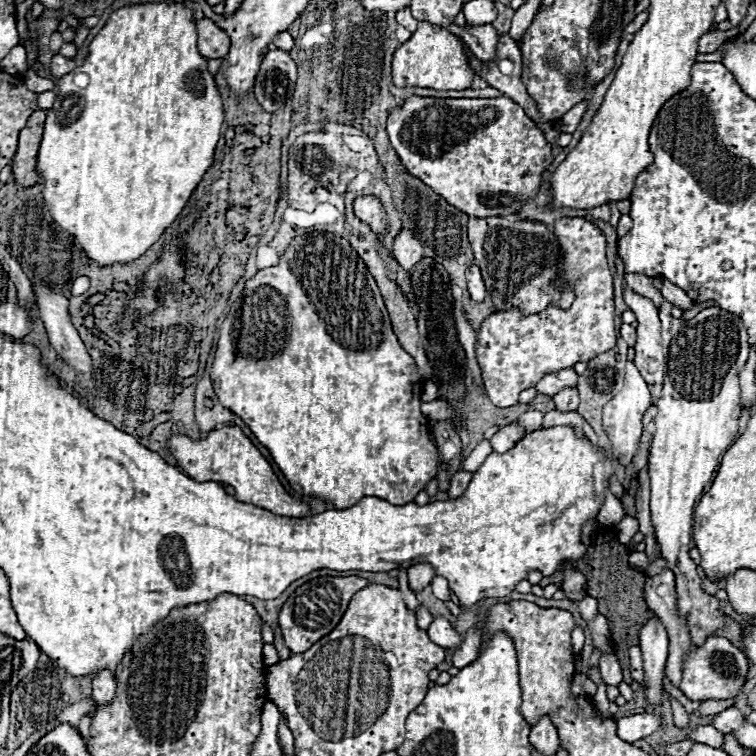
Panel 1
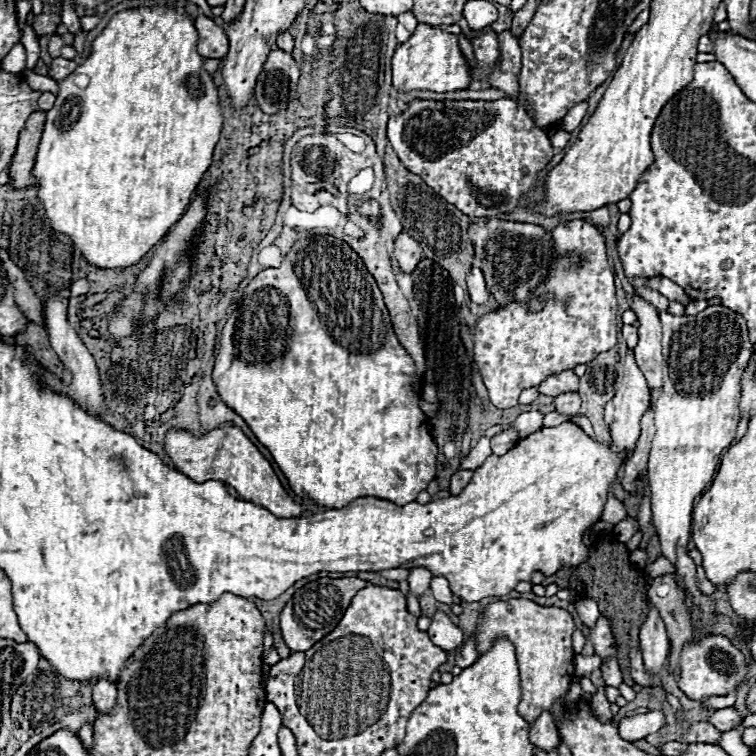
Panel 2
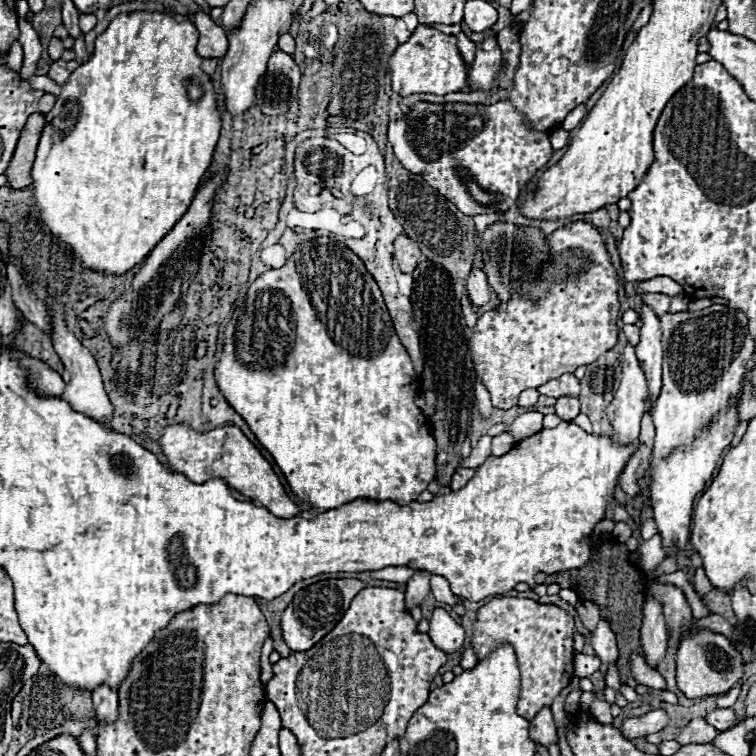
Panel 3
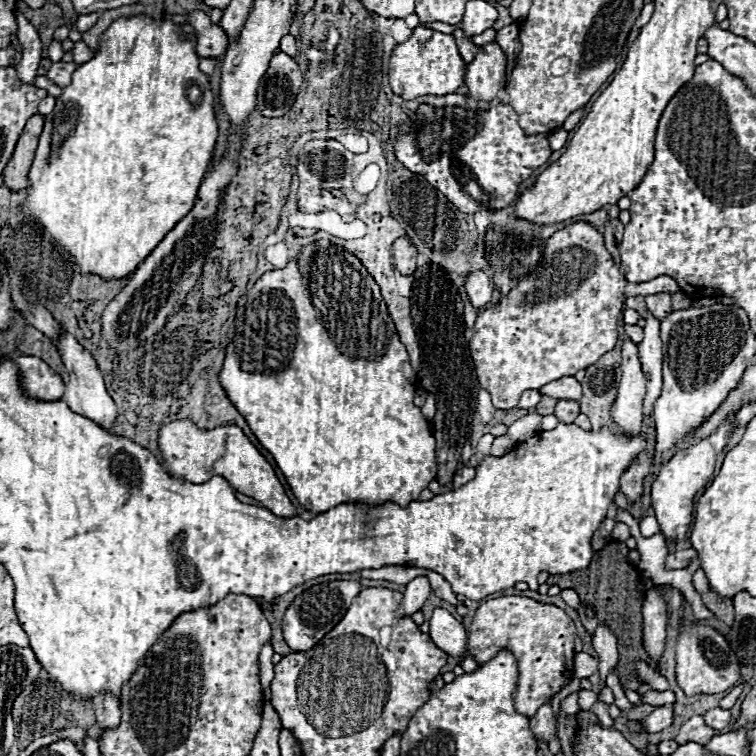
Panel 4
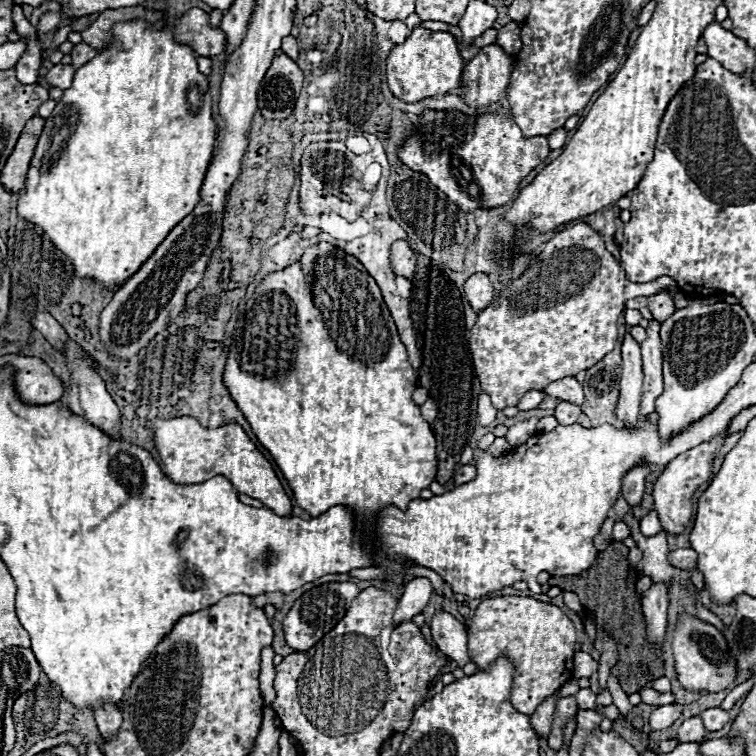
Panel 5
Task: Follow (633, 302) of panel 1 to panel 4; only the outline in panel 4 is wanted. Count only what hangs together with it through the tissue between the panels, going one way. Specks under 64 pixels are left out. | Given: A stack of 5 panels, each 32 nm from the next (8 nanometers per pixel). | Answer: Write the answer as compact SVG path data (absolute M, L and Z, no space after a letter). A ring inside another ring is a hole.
M650 314L644 326L644 340L638 344L642 370L646 374L646 396L644 414L652 414L654 402L662 392L662 342L660 342L660 322Z

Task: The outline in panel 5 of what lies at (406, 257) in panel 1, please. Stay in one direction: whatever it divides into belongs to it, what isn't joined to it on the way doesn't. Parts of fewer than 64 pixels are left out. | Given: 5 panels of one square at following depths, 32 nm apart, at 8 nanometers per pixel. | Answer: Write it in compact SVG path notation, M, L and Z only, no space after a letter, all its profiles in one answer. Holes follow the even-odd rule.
M396 240L390 250L390 268L396 276L412 278L416 270L416 254L404 240Z

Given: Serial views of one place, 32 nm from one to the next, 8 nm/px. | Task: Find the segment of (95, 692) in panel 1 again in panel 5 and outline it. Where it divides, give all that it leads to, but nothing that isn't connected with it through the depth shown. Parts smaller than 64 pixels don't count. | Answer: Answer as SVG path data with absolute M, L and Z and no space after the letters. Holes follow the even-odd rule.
M106 704L104 708L96 710L96 722L98 722L98 730L102 732L102 736L106 740L110 740L114 734L120 732L122 712L118 708L114 708L112 704Z

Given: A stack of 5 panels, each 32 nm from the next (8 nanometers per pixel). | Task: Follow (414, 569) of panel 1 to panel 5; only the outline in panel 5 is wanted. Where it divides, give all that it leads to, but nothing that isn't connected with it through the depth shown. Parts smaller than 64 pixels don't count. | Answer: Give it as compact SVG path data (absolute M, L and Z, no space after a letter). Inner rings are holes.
M414 578L404 586L402 598L398 600L398 606L394 610L394 626L406 620L412 620L416 614L422 614L424 606L428 604L434 588L428 578Z

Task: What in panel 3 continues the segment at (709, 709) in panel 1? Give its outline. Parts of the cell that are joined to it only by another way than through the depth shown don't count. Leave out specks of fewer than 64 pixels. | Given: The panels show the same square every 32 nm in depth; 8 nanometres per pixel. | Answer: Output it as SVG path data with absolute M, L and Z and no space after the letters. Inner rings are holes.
M736 686L736 688L732 688L728 694L716 698L716 706L718 706L718 708L730 708L730 706L734 706L738 694L740 694L740 686Z

